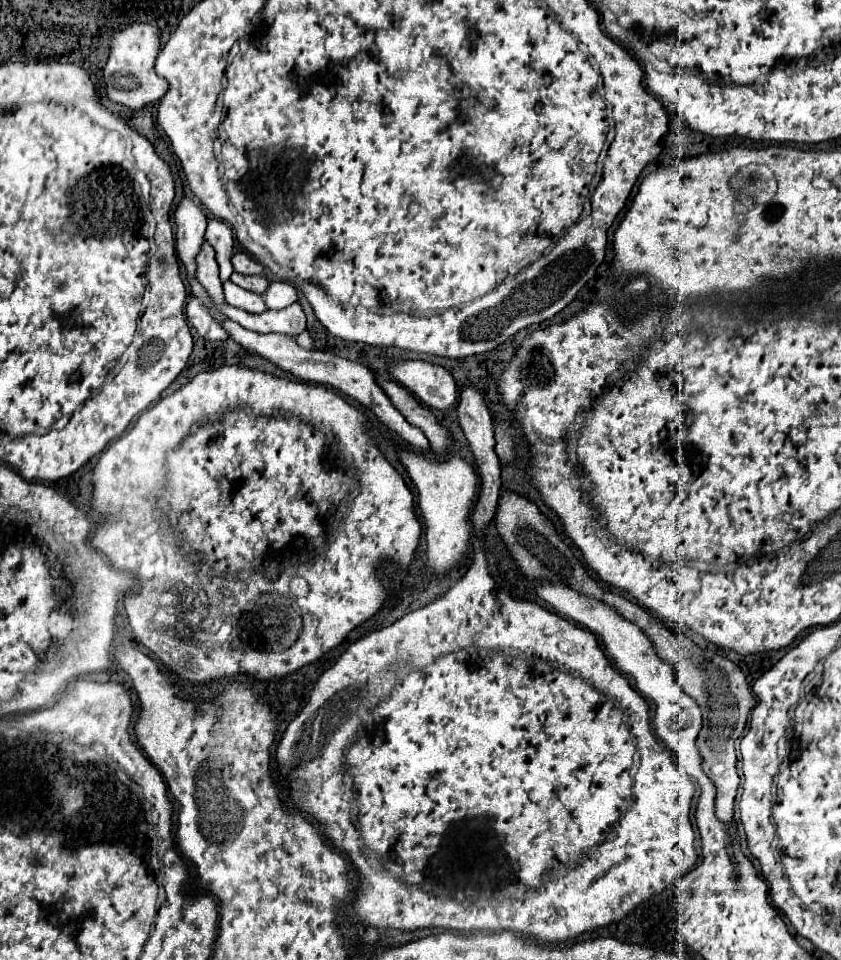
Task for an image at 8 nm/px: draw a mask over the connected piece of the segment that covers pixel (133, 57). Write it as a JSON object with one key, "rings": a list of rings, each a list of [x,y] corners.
{"rings":[[[131,22],[125,28],[113,32],[111,48],[109,48],[109,60],[107,60],[107,72],[105,72],[105,84],[107,84],[107,96],[111,102],[123,104],[131,110],[143,108],[151,102],[161,100],[161,96],[169,90],[169,82],[155,74],[155,58],[159,54],[161,46],[161,30],[157,24],[151,22]]]}

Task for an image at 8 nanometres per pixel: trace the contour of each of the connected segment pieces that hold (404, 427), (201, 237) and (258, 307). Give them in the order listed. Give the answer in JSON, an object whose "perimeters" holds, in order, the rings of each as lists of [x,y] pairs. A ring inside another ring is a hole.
{"perimeters":[[[[225,320],[221,322],[221,326],[229,332],[229,336],[233,340],[237,340],[237,344],[241,344],[245,350],[249,352],[255,352],[271,362],[275,362],[279,368],[291,372],[293,376],[301,378],[301,380],[307,380],[307,382],[315,382],[315,384],[327,384],[327,386],[333,386],[337,388],[341,394],[345,396],[351,396],[353,400],[357,400],[361,406],[369,408],[387,428],[391,428],[399,438],[403,438],[409,446],[413,446],[417,452],[429,452],[429,440],[425,438],[425,434],[415,428],[413,424],[409,424],[405,420],[405,416],[393,406],[393,402],[389,400],[389,396],[383,392],[383,388],[377,384],[375,380],[375,374],[357,364],[357,362],[349,362],[345,358],[339,358],[335,354],[329,354],[329,352],[311,352],[311,350],[305,350],[301,346],[297,346],[295,338],[291,336],[283,336],[283,334],[257,334],[253,330],[247,330],[243,326],[239,326],[237,322],[233,320]]],[[[183,198],[175,212],[177,224],[177,254],[183,262],[187,274],[195,278],[197,270],[197,254],[205,242],[205,228],[207,228],[207,214],[205,210],[191,198]]],[[[227,280],[223,284],[223,290],[225,290],[225,300],[227,300],[229,306],[235,306],[235,308],[241,308],[241,310],[253,312],[253,314],[261,314],[261,312],[267,310],[265,300],[263,300],[261,294],[243,290],[237,284],[233,284],[231,280]]]]}

